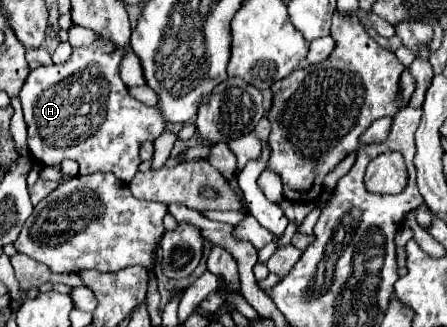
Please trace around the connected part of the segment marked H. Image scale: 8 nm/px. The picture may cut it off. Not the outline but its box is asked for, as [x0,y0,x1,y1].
[22,37,166,183]

